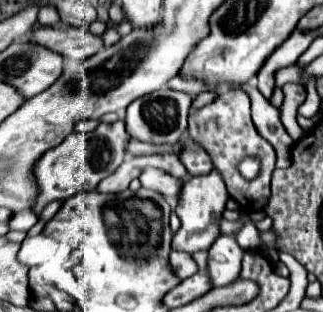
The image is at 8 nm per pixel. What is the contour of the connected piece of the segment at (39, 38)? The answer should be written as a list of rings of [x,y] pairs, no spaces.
[[[69,27],[67,31],[37,29],[33,31],[33,41],[75,61],[85,61],[103,49],[103,39],[85,27]]]

